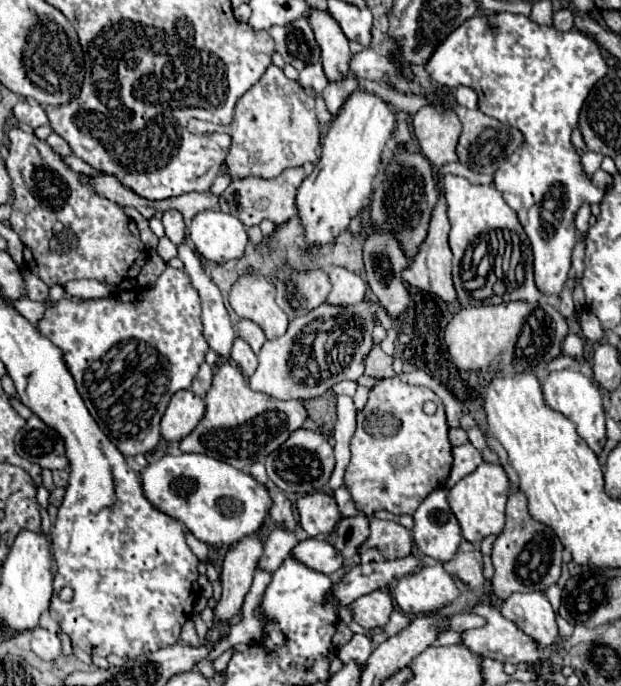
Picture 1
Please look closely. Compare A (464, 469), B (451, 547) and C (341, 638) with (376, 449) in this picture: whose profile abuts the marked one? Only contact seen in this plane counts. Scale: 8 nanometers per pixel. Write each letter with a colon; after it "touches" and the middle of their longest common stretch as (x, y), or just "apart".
A: touches (451, 466)
B: touches (426, 496)
C: apart

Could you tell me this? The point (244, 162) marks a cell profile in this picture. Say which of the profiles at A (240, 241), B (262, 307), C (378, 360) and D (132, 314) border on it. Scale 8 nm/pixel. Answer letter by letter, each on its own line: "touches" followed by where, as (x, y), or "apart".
A: apart
B: apart
C: apart
D: apart

